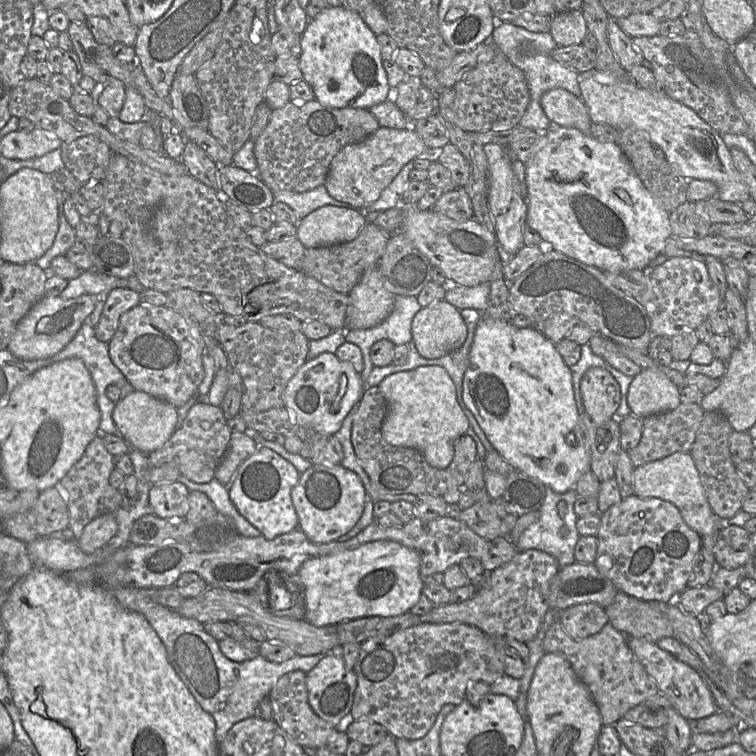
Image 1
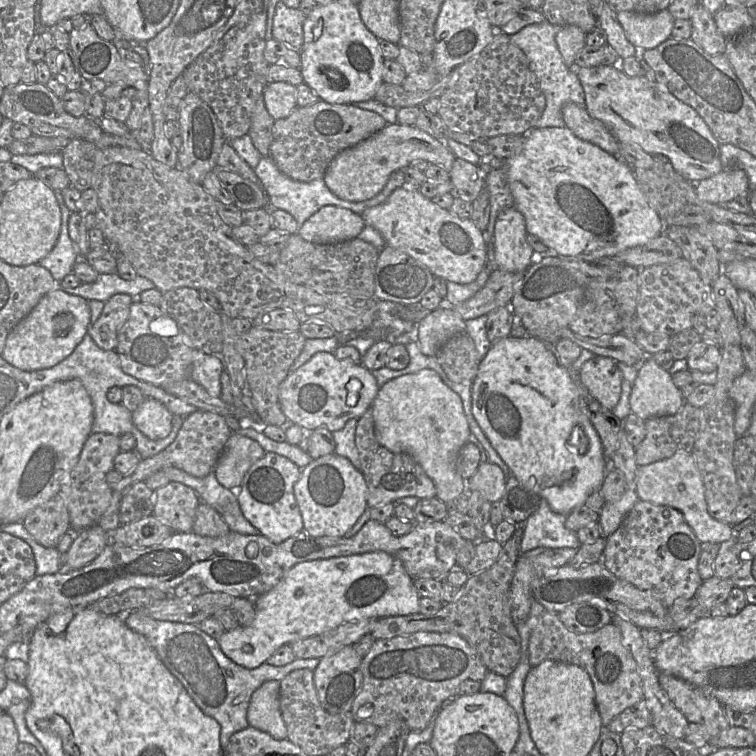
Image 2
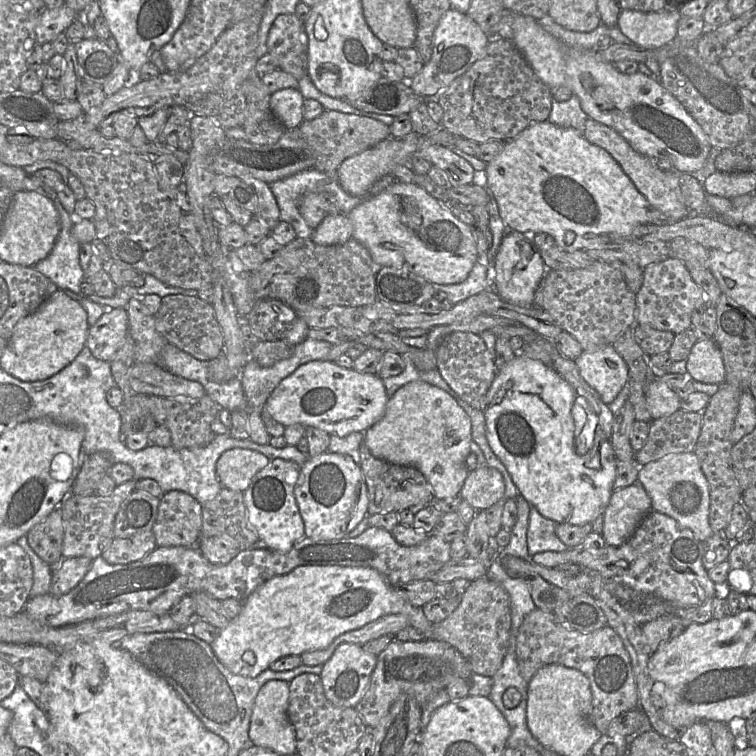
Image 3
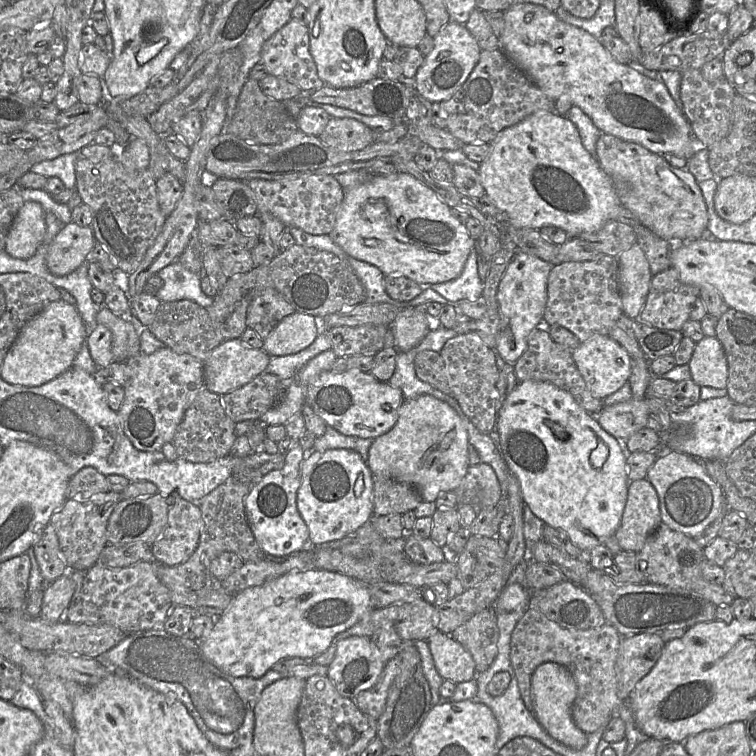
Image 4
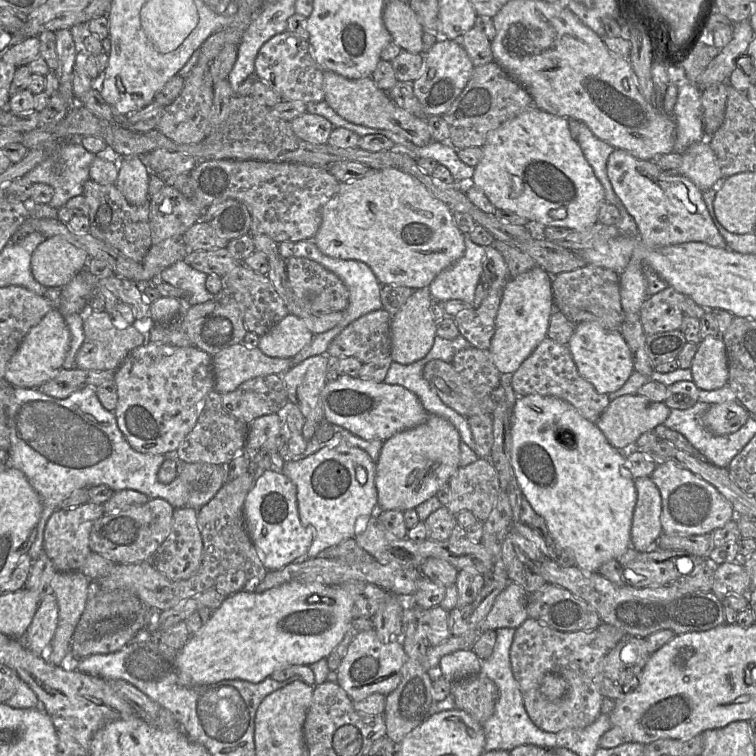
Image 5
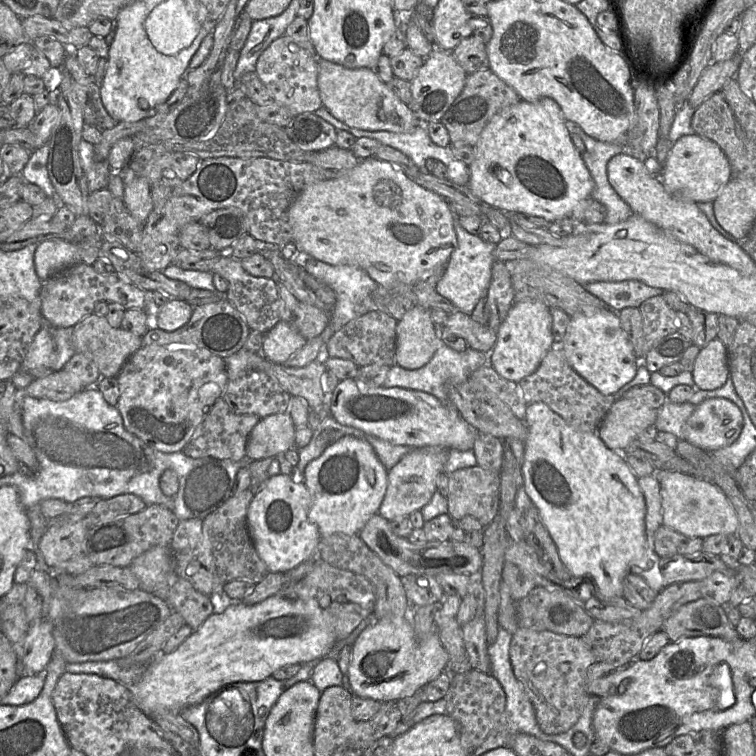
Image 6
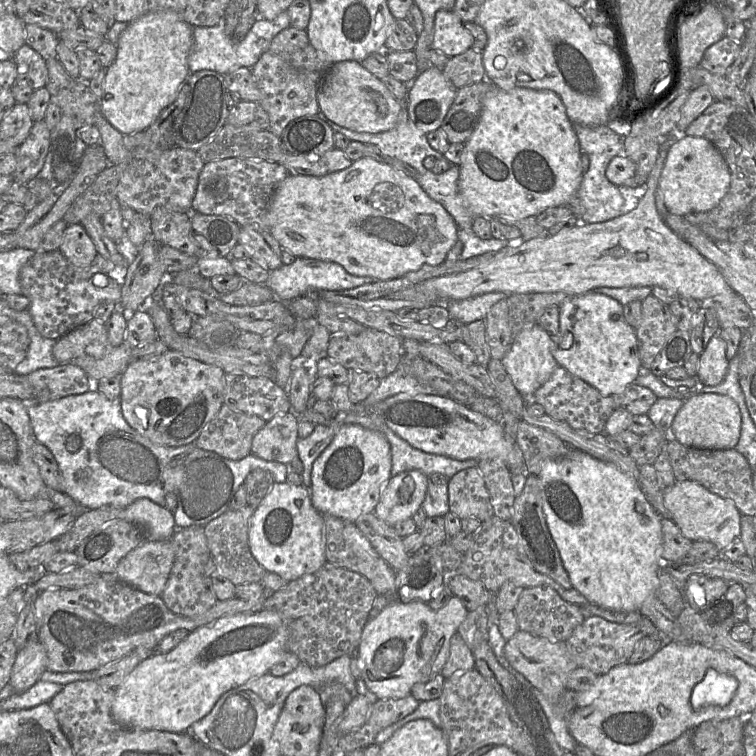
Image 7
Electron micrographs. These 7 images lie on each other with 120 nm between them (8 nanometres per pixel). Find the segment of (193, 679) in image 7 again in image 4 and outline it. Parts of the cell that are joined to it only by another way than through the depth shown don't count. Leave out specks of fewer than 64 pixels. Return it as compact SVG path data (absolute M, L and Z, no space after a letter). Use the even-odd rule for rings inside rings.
M291 571L235 594L210 632L197 639L200 649L214 666L234 677L260 678L280 660L314 658L330 646L338 633L374 609L368 586L335 571Z

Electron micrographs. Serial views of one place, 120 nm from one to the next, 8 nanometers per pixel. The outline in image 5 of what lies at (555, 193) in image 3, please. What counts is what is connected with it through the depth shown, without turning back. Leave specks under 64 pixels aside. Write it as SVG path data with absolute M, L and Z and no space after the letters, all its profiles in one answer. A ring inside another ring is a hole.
M537 107L523 111L488 134L482 146L482 157L474 167L472 182L484 192L494 207L515 212L529 220L531 227L537 228L559 226L570 231L583 231L597 223L599 208L606 201L602 184L578 142L570 135L568 119ZM555 209L565 209L566 217L551 218L549 212Z

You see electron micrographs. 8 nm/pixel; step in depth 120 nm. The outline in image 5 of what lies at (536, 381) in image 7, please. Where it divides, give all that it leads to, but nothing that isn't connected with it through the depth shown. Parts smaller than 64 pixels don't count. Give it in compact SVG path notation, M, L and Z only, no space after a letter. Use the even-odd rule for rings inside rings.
M539 265L507 280L495 321L495 333L489 351L499 372L511 376L547 337L554 311L551 276Z

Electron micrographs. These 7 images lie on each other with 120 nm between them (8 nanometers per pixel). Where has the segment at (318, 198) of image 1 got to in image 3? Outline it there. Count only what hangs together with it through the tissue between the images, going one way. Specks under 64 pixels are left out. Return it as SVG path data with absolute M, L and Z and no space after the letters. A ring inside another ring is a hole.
M314 168L300 171L286 178L274 181L269 184L279 208L280 220L291 224L298 238L311 239L312 229L300 214L300 203L302 197L307 193L326 193L332 198L340 213L347 215L354 207L364 201L364 198L347 194L339 185L337 171L320 172Z

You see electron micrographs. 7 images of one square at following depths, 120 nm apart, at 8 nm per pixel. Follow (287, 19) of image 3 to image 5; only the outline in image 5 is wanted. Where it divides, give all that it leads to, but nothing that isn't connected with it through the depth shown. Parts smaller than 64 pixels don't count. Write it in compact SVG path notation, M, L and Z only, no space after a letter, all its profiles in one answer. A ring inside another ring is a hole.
M287 30L266 41L255 59L255 77L267 83L283 101L300 100L307 104L324 100L323 71L313 57L309 41Z

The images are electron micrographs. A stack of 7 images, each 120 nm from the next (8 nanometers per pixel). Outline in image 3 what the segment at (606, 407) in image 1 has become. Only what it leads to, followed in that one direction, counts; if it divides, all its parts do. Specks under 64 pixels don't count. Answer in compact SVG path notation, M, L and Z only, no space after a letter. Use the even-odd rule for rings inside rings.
M613 345L583 351L574 361L581 377L606 405L613 402L628 383L628 366Z

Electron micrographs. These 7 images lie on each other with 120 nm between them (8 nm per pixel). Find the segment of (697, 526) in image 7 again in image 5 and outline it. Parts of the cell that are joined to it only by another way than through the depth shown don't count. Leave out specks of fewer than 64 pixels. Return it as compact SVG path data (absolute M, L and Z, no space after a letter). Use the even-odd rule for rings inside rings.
M673 462L657 465L651 480L658 487L662 499L662 533L702 535L725 526L736 514L731 503L710 483L690 470Z

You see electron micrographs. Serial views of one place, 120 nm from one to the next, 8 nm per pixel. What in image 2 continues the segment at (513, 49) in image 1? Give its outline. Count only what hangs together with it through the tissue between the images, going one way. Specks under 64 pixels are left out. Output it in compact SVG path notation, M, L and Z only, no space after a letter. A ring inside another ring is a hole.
M545 20L528 25L513 35L510 41L518 46L526 55L530 70L536 75L540 88L545 95L545 109L535 124L535 128L565 127L562 107L568 102L585 106L585 94L575 69L569 68L557 47L555 36L562 26L553 25Z

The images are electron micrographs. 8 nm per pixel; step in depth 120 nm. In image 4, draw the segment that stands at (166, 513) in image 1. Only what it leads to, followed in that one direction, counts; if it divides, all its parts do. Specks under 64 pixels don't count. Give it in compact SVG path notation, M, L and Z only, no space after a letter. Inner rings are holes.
M173 495L167 524L152 545L151 557L159 565L176 566L186 562L196 550L202 528L199 503Z

